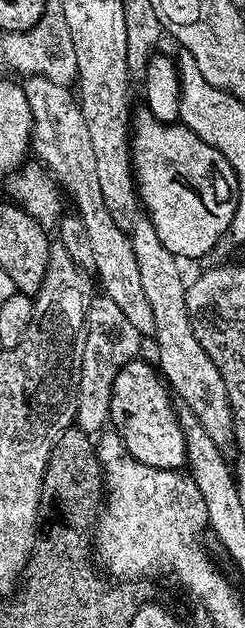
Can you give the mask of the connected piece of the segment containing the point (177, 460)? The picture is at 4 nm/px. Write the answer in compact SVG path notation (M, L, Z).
M144 359L126 363L122 371L118 371L118 379L114 379L114 391L110 395L110 425L119 441L138 463L146 463L146 467L159 469L185 468L188 456L184 432L180 426L178 409L174 403L163 376L155 364L147 365Z

